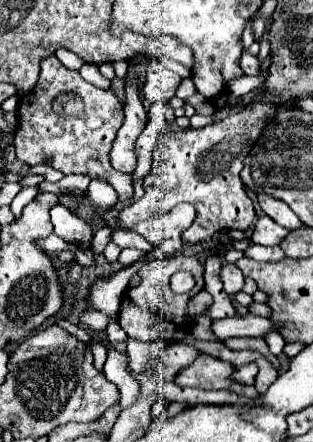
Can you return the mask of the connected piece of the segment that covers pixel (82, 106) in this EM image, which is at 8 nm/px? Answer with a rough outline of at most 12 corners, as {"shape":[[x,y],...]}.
{"shape":[[54,55],[16,109],[16,157],[104,179],[124,123],[114,89]]}

